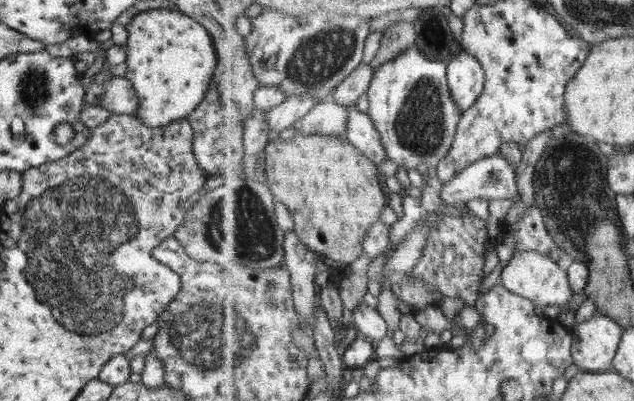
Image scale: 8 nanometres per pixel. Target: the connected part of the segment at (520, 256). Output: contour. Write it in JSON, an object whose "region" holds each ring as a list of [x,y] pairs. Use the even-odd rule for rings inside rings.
{"region":[[[523,251],[513,254],[511,260],[502,269],[501,281],[511,293],[526,297],[542,308],[546,305],[561,305],[561,307],[565,305],[566,310],[567,304],[575,294],[567,270],[560,268],[558,262],[539,251]]]}

